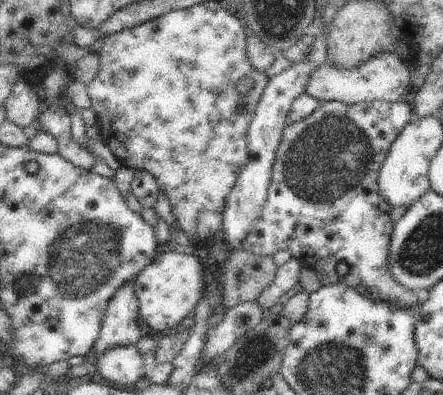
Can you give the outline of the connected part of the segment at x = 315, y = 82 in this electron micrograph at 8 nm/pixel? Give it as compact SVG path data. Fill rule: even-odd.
M391 49L389 52L374 57L366 65L354 69L338 69L330 62L324 63L312 73L306 93L327 103L341 101L348 105L356 105L378 100L398 102L398 99L402 99L408 91L410 91L410 71L406 63L400 59L400 54L394 53Z

